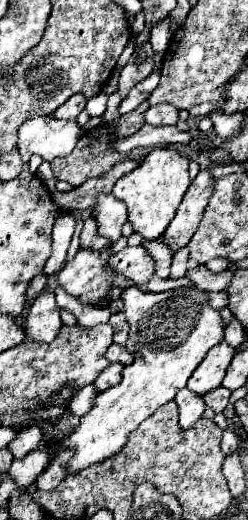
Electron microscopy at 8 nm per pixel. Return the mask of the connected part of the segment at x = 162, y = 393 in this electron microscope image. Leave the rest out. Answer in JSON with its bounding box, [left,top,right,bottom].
[41,287,225,473]

